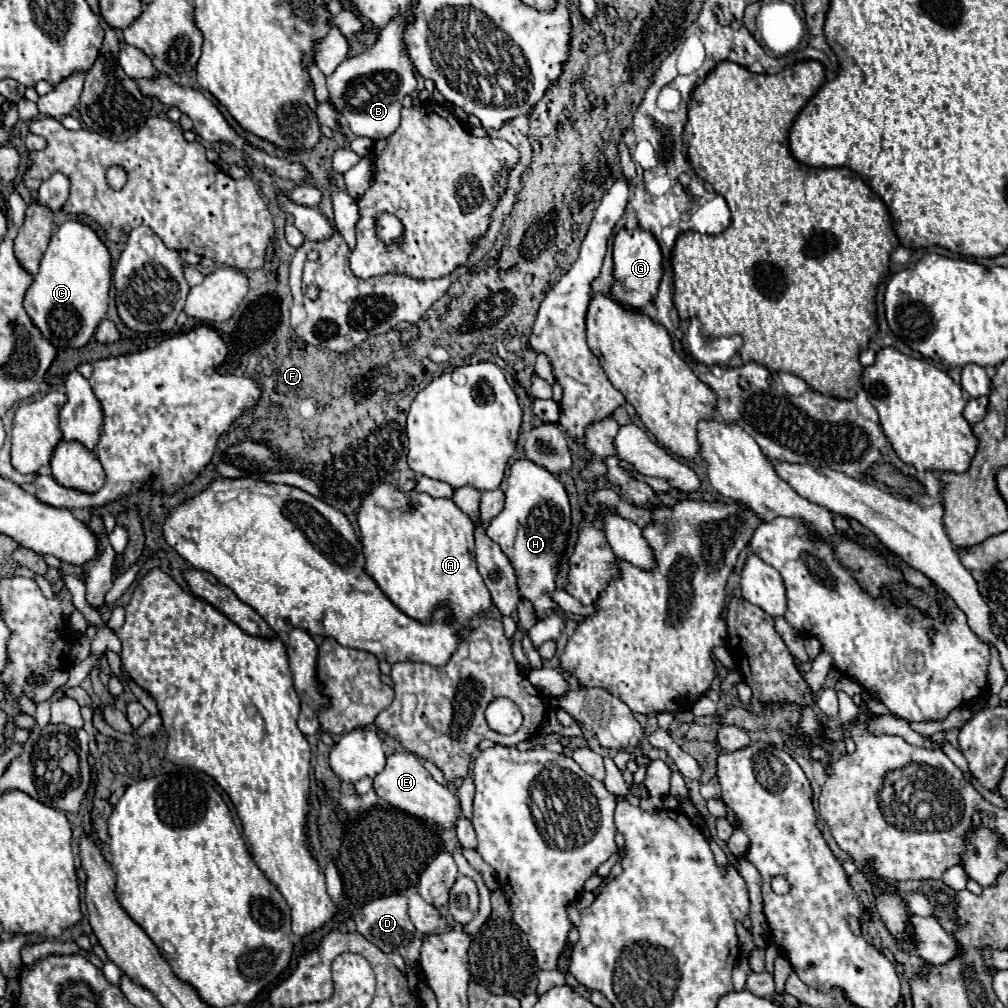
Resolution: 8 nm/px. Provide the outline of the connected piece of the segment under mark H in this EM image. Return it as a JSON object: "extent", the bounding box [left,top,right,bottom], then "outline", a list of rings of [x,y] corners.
{"extent":[486,459,570,619],"outline":[[[530,459],[514,461],[508,475],[506,505],[502,513],[488,525],[486,535],[502,547],[504,555],[514,565],[518,573],[520,597],[530,599],[534,603],[538,619],[560,611],[550,599],[550,593],[556,587],[554,567],[560,551],[566,549],[566,535],[570,533],[570,523],[570,503],[560,479]]]}

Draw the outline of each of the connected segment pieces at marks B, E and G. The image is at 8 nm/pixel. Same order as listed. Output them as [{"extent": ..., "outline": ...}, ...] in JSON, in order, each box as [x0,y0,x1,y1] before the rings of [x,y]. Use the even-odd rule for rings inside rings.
[{"extent":[328,17,416,141],"outline":[[[398,17],[380,29],[380,39],[372,49],[346,57],[328,77],[330,101],[342,111],[354,135],[378,141],[392,135],[400,125],[402,99],[416,89],[414,69],[406,55],[402,33],[404,21]]]},{"extent":[374,753,462,829],"outline":[[[410,753],[390,755],[388,761],[386,761],[384,771],[374,777],[374,789],[376,789],[378,797],[384,799],[386,803],[390,803],[392,807],[398,807],[398,809],[402,809],[402,811],[406,811],[414,817],[432,821],[442,829],[452,829],[458,823],[458,819],[462,817],[458,797],[448,787],[434,781],[434,777]]]},{"extent":[612,229,662,309],"outline":[[[620,229],[614,239],[614,287],[612,297],[626,305],[628,309],[644,309],[646,303],[650,303],[658,291],[658,283],[662,279],[662,251],[656,241],[656,237],[642,229]]]}]

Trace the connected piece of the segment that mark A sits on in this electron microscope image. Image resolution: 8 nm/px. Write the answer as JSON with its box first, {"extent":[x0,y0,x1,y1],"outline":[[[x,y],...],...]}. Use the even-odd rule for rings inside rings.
{"extent":[358,483,492,625],"outline":[[[382,483],[362,501],[358,527],[366,573],[384,595],[412,619],[428,621],[446,599],[454,613],[452,617],[464,625],[472,613],[482,613],[492,605],[474,561],[474,523],[454,501],[434,499],[420,491],[406,493],[396,485]],[[408,501],[418,501],[418,507],[406,511],[410,507]]]}

